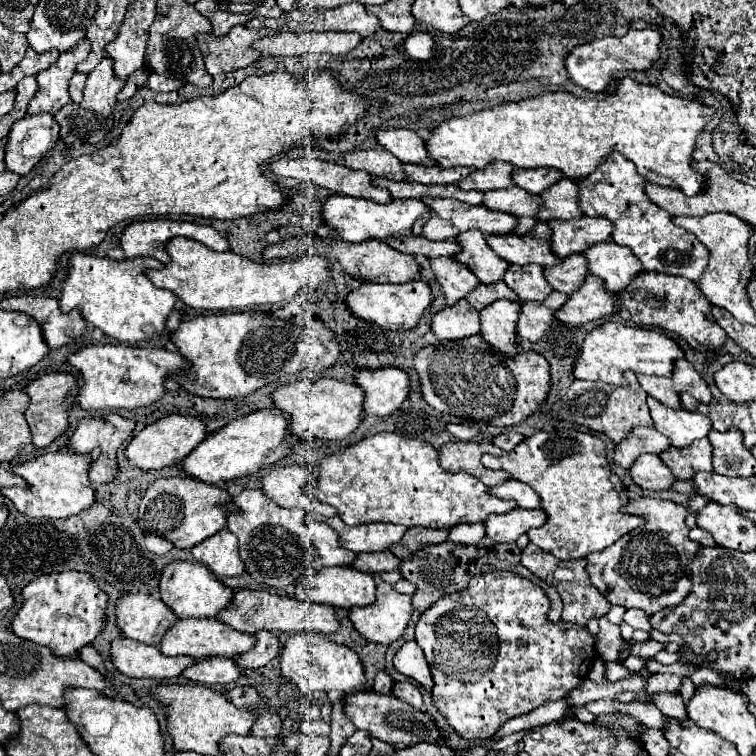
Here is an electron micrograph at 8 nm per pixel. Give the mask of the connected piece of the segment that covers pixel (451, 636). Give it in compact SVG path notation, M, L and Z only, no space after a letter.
M510 571L478 575L476 579L470 579L464 591L446 595L424 611L416 625L416 643L424 651L432 671L432 699L440 715L444 715L462 739L488 741L504 721L526 715L546 701L562 699L586 679L598 657L598 635L592 635L588 627L578 627L574 623L552 623L548 611L550 599L544 589Z

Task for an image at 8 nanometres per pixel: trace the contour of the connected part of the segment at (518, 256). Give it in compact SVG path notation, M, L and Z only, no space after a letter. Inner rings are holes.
M538 223L528 235L490 235L488 245L514 265L538 263L542 267L552 267L560 263L560 257L550 249L552 235L546 223Z

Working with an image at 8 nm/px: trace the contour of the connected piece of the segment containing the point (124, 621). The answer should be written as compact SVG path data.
M130 593L116 605L116 623L124 637L146 645L160 645L162 637L176 621L178 617L172 609L162 599L148 593Z

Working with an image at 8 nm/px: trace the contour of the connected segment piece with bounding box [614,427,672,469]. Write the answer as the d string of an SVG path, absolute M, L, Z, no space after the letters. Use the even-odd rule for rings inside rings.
M634 427L628 433L628 439L624 439L622 443L616 445L614 461L616 461L616 465L628 469L628 467L632 467L632 463L640 455L644 455L644 453L660 455L660 451L668 451L670 447L672 447L672 443L668 443L668 437L660 435L656 429L652 429L652 427Z

